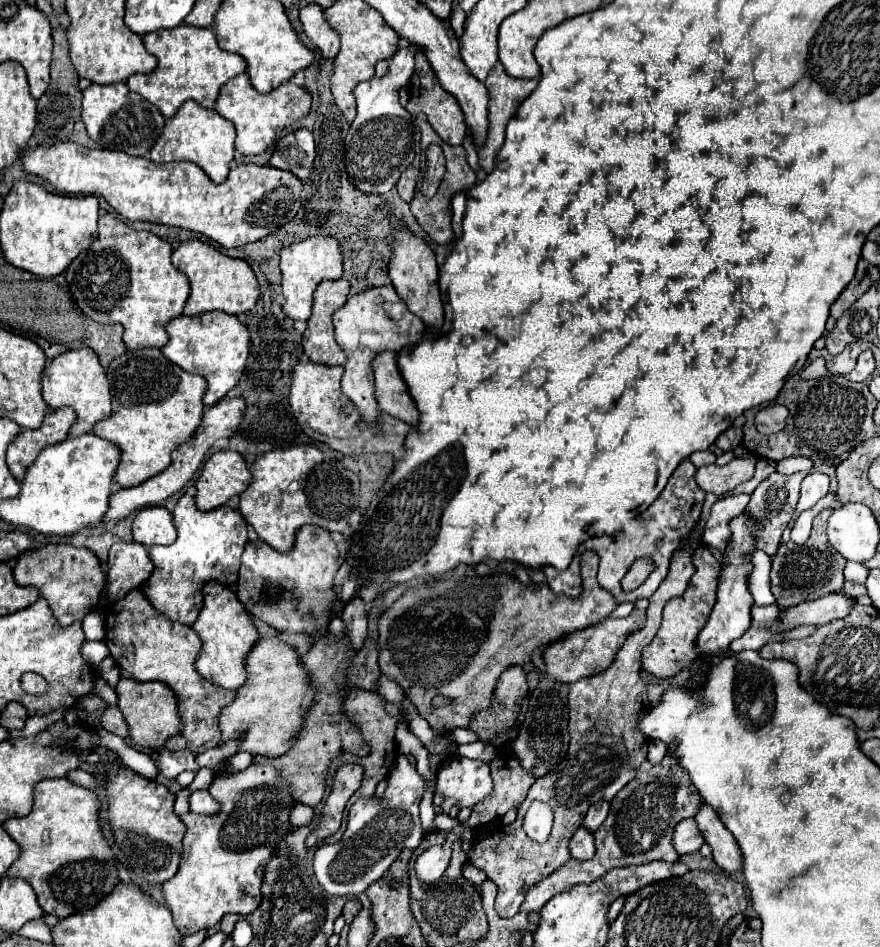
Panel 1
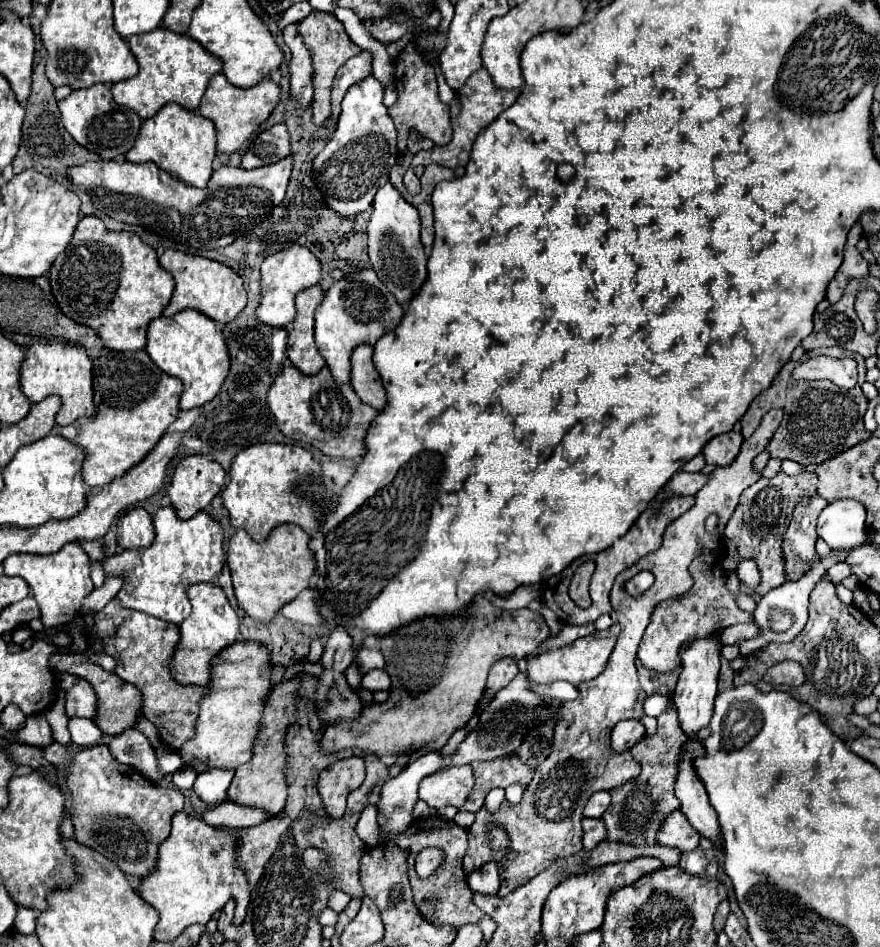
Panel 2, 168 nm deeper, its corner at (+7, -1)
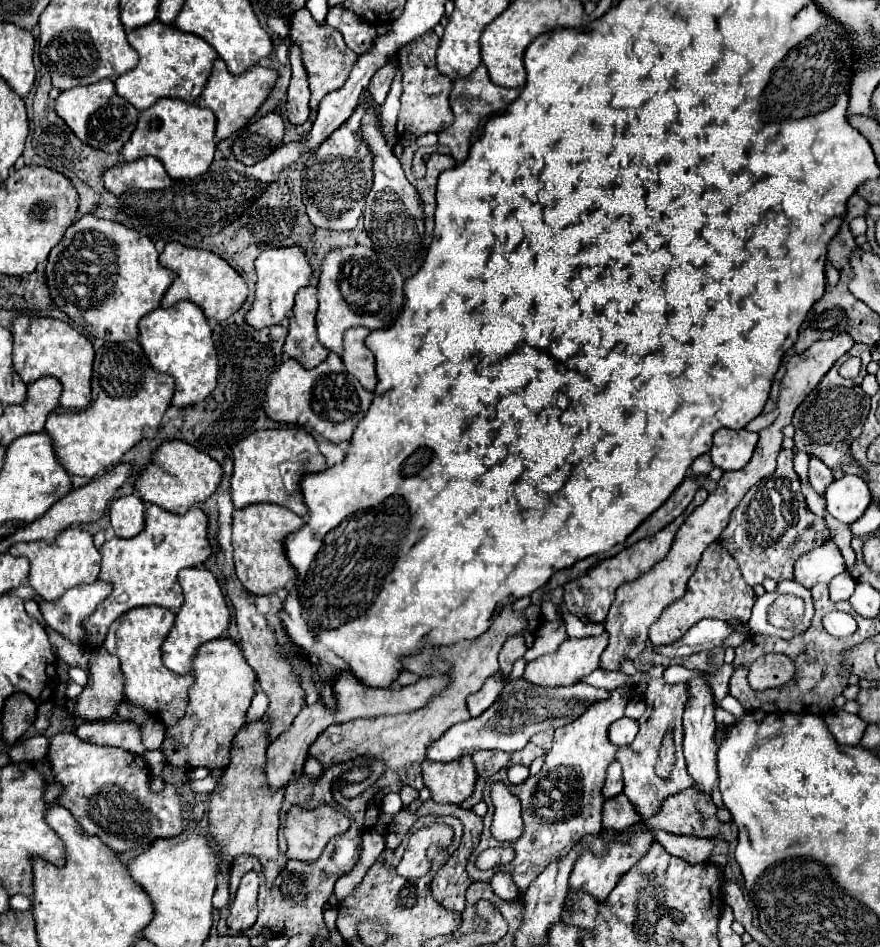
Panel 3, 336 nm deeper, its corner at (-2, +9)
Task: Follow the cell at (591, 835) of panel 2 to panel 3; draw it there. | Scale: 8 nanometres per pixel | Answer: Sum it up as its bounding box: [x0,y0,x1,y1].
[602,792,640,830]

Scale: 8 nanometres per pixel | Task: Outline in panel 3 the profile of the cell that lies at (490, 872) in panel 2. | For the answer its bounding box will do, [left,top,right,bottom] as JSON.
[490,872,520,900]

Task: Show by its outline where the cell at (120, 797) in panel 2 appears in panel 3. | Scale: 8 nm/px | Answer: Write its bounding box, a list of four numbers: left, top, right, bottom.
[46,734,182,852]

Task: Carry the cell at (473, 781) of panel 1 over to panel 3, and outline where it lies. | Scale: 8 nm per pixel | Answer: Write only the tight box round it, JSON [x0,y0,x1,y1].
[422,756,476,804]

